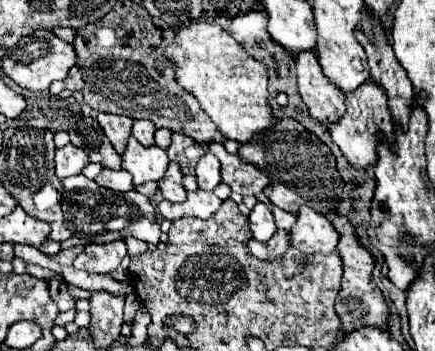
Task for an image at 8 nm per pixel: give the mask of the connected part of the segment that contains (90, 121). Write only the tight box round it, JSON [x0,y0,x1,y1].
[67,116,121,170]

